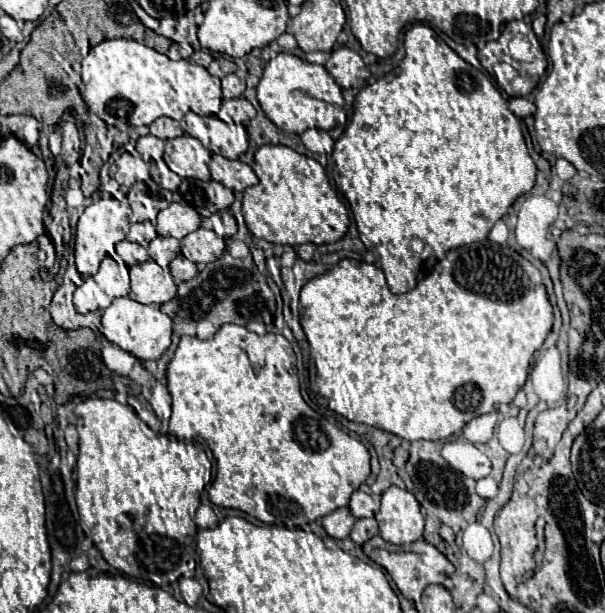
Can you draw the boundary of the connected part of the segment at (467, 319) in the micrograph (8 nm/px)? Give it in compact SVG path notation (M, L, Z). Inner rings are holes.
M490 240L474 242L470 246L450 250L446 258L440 260L434 266L434 270L424 280L420 280L414 290L406 294L392 294L386 284L384 272L376 268L374 264L366 264L366 262L350 260L350 258L340 260L326 274L312 278L300 292L300 324L310 342L309 379L311 392L316 397L316 401L352 422L362 422L362 424L380 428L384 432L392 432L404 440L446 440L462 432L462 428L472 418L488 414L496 410L500 404L512 404L516 392L526 382L534 352L540 350L548 332L552 330L552 320L554 320L552 304L546 298L546 288L542 284L540 272L526 258L522 258L514 248L506 244L496 244Z

